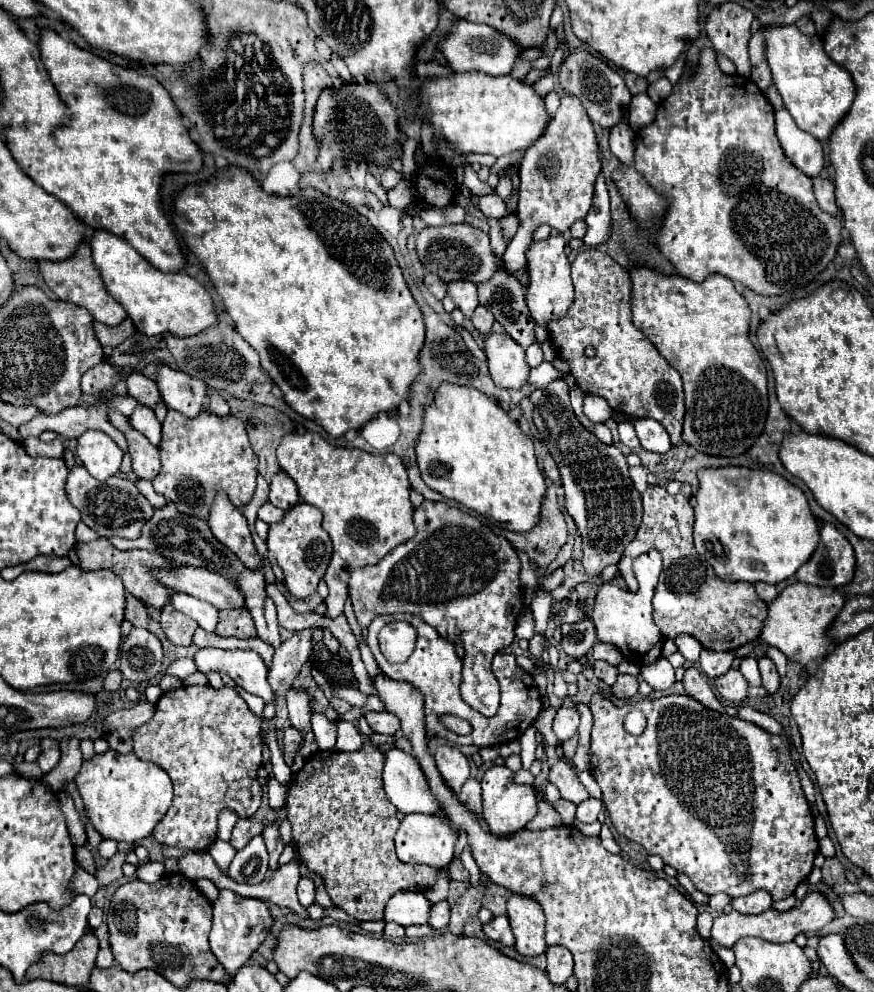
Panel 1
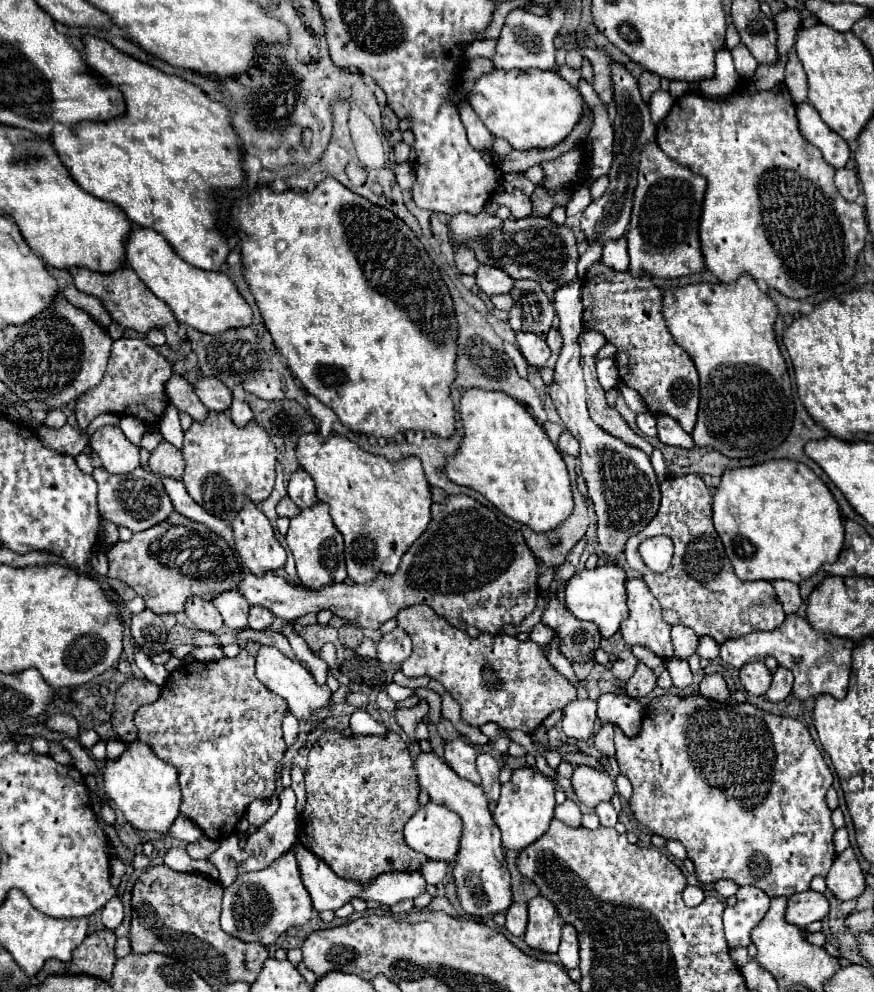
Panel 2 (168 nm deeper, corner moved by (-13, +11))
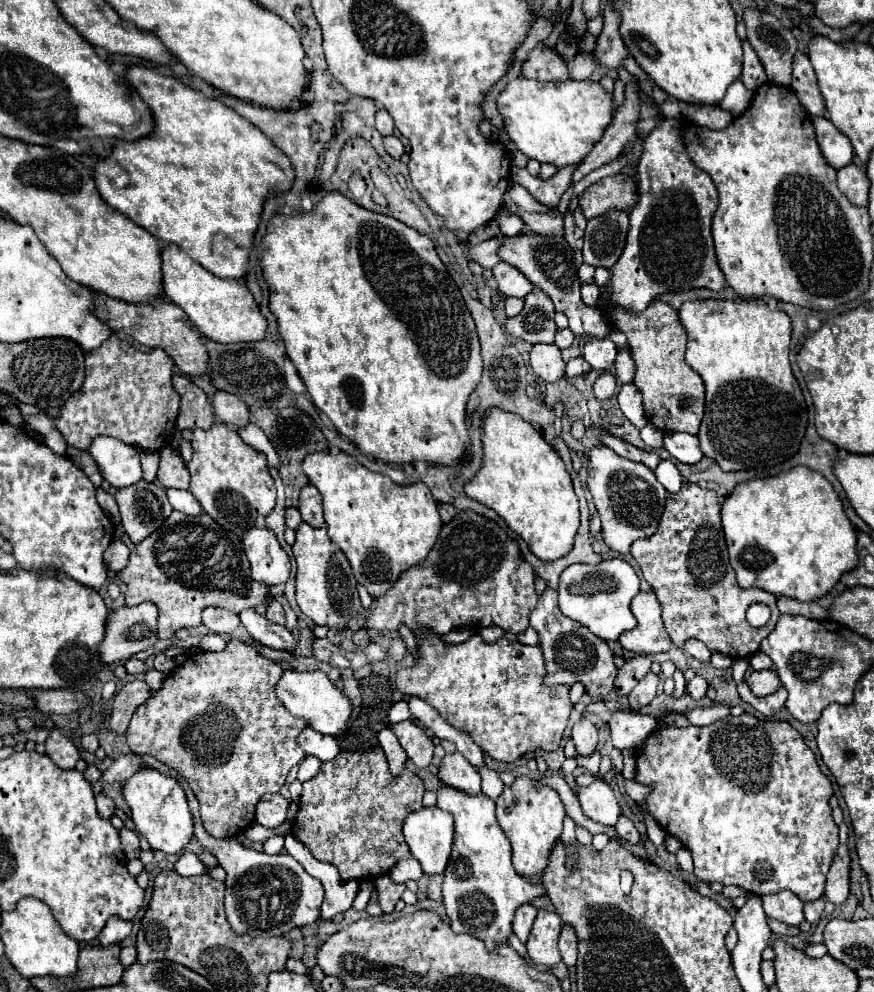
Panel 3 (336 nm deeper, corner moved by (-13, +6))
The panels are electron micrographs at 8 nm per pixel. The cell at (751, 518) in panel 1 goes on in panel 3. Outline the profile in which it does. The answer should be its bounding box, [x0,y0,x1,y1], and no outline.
[720,465,858,601]

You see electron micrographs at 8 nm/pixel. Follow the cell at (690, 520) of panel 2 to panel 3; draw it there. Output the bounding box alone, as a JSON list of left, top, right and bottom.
[630,481,780,659]

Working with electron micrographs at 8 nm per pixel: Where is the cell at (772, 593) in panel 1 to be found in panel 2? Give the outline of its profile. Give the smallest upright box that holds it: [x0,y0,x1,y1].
[774,580,802,614]

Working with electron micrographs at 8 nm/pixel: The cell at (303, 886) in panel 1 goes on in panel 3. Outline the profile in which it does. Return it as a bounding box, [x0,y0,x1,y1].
[286,835,362,919]

